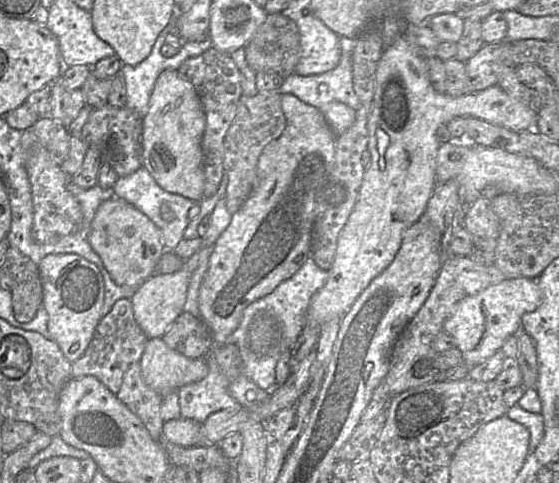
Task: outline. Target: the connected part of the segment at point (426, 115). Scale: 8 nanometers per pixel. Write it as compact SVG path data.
M404 33L385 48L378 64L372 107L368 117L368 145L371 163L364 171L354 208L339 233L333 263L327 281L311 298L307 310L307 327L321 328L326 322L342 318L370 282L394 260L406 230L416 223L425 211L436 185L436 158L440 143L437 130L456 117L473 117L512 131L536 128L537 113L510 96L498 85L462 96L437 92L430 81L428 58L421 56Z

